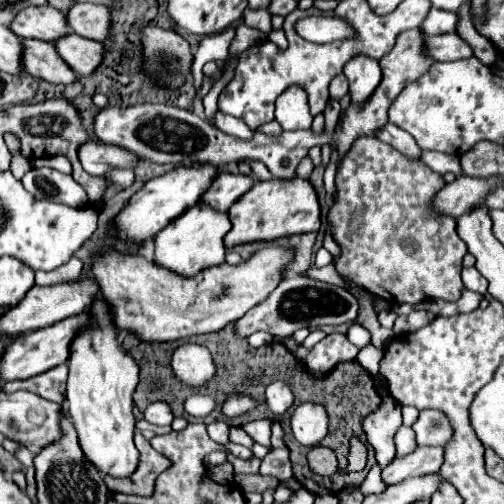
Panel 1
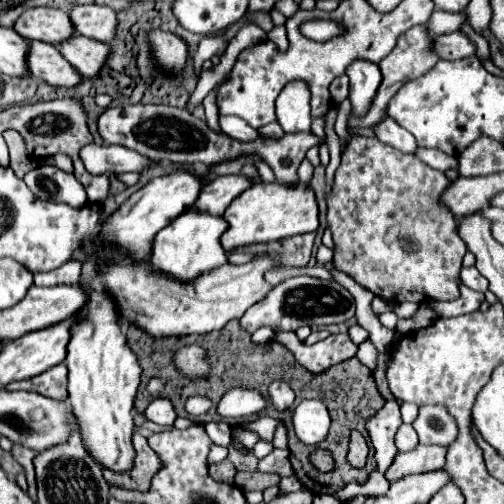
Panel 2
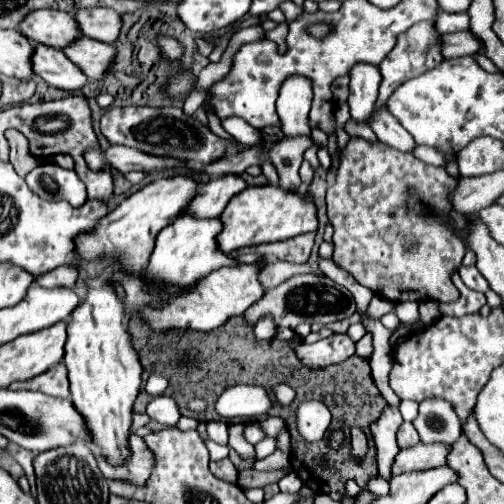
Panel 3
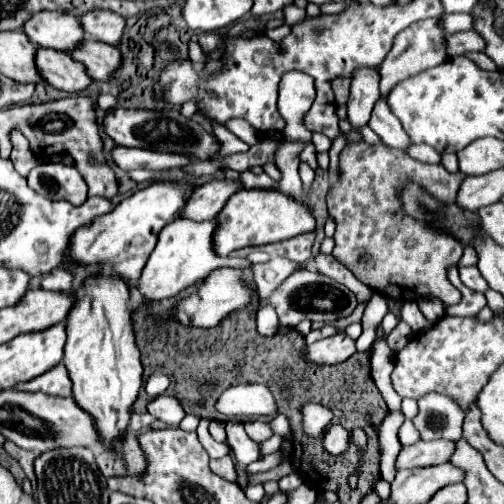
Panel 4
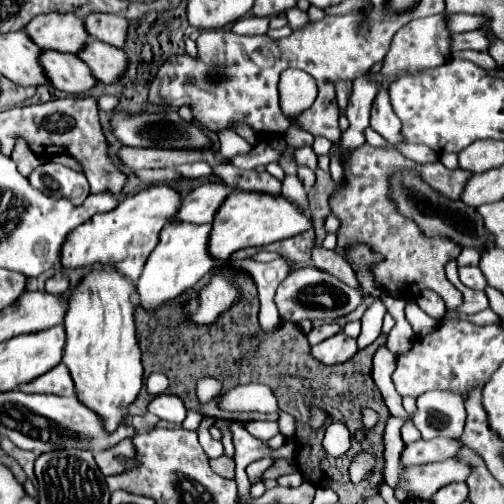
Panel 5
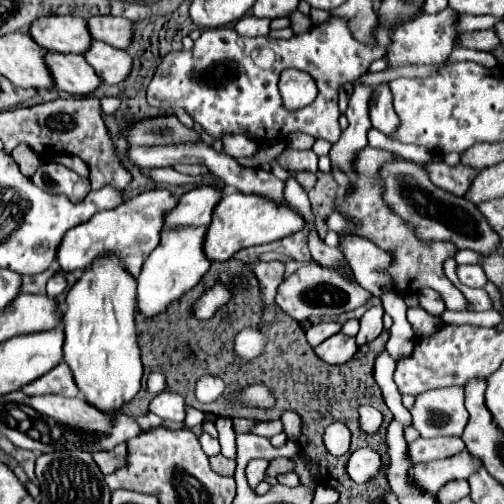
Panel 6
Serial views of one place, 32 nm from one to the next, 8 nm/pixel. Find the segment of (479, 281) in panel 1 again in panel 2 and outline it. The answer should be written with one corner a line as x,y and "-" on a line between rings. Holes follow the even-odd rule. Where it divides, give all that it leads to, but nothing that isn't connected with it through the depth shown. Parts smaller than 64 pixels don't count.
474,266
462,268
460,270
460,280
472,290
478,290
478,292
486,292
488,290
488,280

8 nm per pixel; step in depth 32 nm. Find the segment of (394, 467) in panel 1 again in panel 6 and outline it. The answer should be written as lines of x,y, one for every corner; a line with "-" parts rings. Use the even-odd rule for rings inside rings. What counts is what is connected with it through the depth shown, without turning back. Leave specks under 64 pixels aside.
438,436
438,438
418,438
408,444
408,454
412,456
412,462
428,462
428,460
440,460
454,456
456,452
462,452
466,444
460,440
460,436

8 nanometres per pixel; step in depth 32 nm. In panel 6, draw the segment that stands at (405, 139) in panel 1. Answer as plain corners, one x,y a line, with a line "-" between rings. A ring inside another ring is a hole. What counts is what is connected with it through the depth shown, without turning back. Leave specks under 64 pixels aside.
376,84
372,98
370,98
370,120
372,126
380,132
384,132
386,136
390,136
390,132
396,130
398,124
398,116
394,112
392,106
392,92
388,88
388,84

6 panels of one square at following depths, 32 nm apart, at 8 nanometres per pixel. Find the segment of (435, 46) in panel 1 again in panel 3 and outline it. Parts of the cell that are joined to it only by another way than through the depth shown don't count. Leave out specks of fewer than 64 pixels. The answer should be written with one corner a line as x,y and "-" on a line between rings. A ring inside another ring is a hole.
454,32
442,36
442,52
444,58
460,58
478,52
484,46
484,42
474,32

